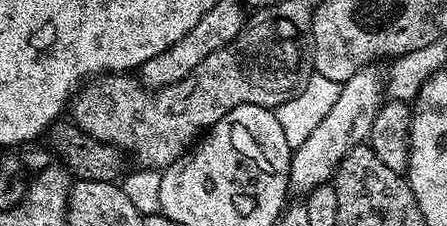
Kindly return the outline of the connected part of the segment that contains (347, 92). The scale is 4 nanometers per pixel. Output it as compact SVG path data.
M375 65L365 66L354 72L350 80L346 80L338 92L338 100L334 100L334 108L318 120L318 128L302 140L302 144L294 147L292 163L288 173L288 184L300 196L307 196L311 190L319 186L327 186L336 177L336 169L342 160L355 146L365 145L374 128L374 116L378 116L380 107L386 98L386 82L376 71Z

